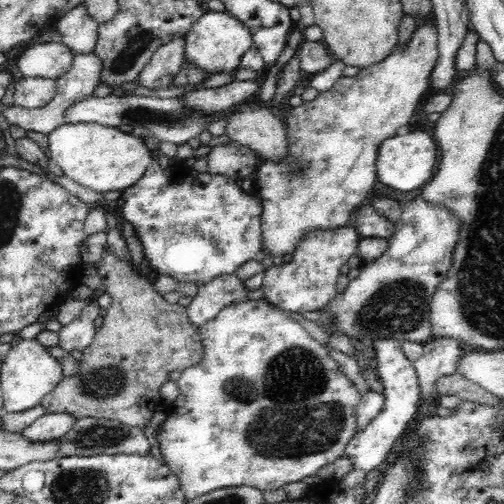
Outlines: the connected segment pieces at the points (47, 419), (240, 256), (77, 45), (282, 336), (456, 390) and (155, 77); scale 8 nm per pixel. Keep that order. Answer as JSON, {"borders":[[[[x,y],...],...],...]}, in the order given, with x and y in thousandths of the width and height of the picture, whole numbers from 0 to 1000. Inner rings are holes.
{"borders":[[[[91,819],[71,829],[60,845],[44,853],[52,871],[75,879],[103,877],[119,871],[127,861],[143,853],[151,827],[129,819]]],[[[300,298],[300,306],[300,325],[286,349],[270,365],[244,375],[238,391],[246,397],[246,437],[258,440],[264,464],[274,470],[302,544],[341,548],[353,560],[385,560],[401,567],[440,544],[464,544],[492,516],[522,514],[516,391],[486,383],[460,351],[375,333],[341,345],[343,329],[317,329],[317,302]]],[[[159,6],[131,24],[111,46],[123,83],[153,107],[183,107],[194,81],[196,46],[175,28],[171,10]]],[[[528,593],[468,599],[448,607],[395,653],[403,708],[395,720],[367,730],[351,754],[355,784],[329,808],[329,831],[308,857],[321,907],[357,954],[373,996],[409,976],[458,964],[498,964],[520,972],[560,968],[563,960],[597,954],[607,944],[625,942],[639,925],[661,919],[685,903],[685,889],[706,861],[706,815],[716,796],[706,764],[671,732],[671,720],[655,708],[653,692],[627,677],[595,639],[579,633],[571,617],[562,617]]],[[[909,738],[877,746],[865,758],[865,776],[869,776],[871,786],[901,782],[911,786],[915,794],[946,798],[948,802],[970,802],[972,806],[996,802],[994,790],[980,786],[980,782],[956,770],[956,766],[925,752]]],[[[347,73],[333,89],[321,91],[280,141],[278,171],[298,179],[331,177],[343,167],[345,151],[357,145],[367,123],[367,73]]]]}

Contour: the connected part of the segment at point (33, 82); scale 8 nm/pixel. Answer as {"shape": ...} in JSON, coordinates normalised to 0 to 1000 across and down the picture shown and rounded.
{"shape":[[[44,151],[30,163],[28,208],[56,216],[91,210],[109,190],[111,163],[99,155],[63,155]]]}

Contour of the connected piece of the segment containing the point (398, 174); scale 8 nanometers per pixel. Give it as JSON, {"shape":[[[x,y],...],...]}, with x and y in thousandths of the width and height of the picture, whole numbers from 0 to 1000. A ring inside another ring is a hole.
{"shape":[[[817,258],[806,268],[782,268],[762,276],[750,292],[746,313],[746,343],[750,357],[782,377],[813,381],[837,373],[863,345],[873,315],[867,282],[849,262]]]}

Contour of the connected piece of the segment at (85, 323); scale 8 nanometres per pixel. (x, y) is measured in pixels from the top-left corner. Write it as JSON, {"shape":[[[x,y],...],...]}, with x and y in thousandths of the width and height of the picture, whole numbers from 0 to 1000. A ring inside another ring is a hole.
{"shape":[[[190,587],[175,591],[175,603],[159,627],[123,645],[115,661],[115,681],[119,690],[139,700],[145,694],[163,694],[183,683],[190,667],[192,649],[187,645],[187,635],[194,631],[198,607],[190,601]]]}

